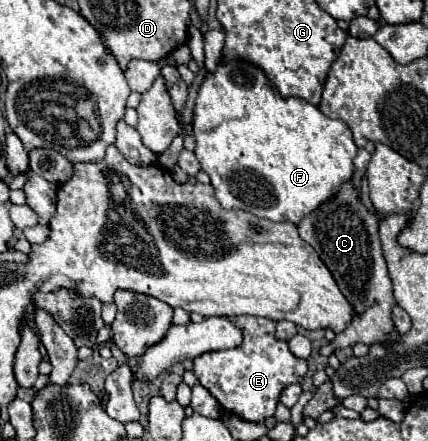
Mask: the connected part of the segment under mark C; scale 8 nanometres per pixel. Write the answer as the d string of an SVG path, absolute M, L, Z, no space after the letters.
M351 181L343 183L343 187L333 199L323 203L311 215L303 217L303 221L299 223L299 235L317 251L317 255L331 271L341 293L353 305L353 321L347 325L345 331L337 333L335 341L322 347L319 353L329 357L333 349L351 347L355 343L365 343L365 345L377 343L383 347L395 343L401 335L397 333L391 321L391 309L395 307L395 297L393 297L393 283L387 273L387 263L381 253L379 221L375 213L367 211L367 207L361 203L359 191L353 189Z

